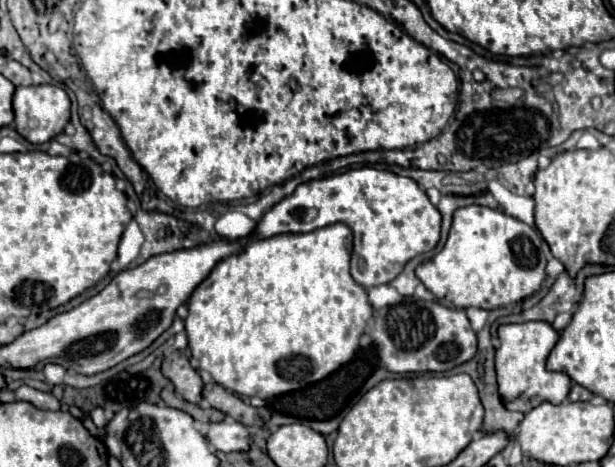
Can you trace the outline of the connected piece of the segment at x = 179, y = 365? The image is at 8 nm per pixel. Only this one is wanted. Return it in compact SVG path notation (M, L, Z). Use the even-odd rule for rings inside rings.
M173 352L173 354L165 356L161 370L163 370L163 374L173 382L175 392L177 392L179 396L183 396L187 402L199 404L199 402L203 400L203 396L201 396L201 392L203 392L201 376L199 376L197 370L189 364L187 354Z

